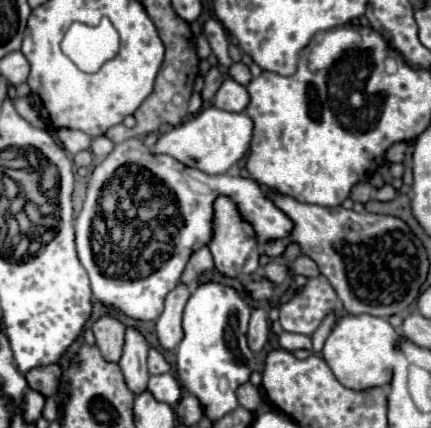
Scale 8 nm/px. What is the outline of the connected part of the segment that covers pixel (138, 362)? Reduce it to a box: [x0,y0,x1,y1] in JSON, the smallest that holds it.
[118,326,150,394]

